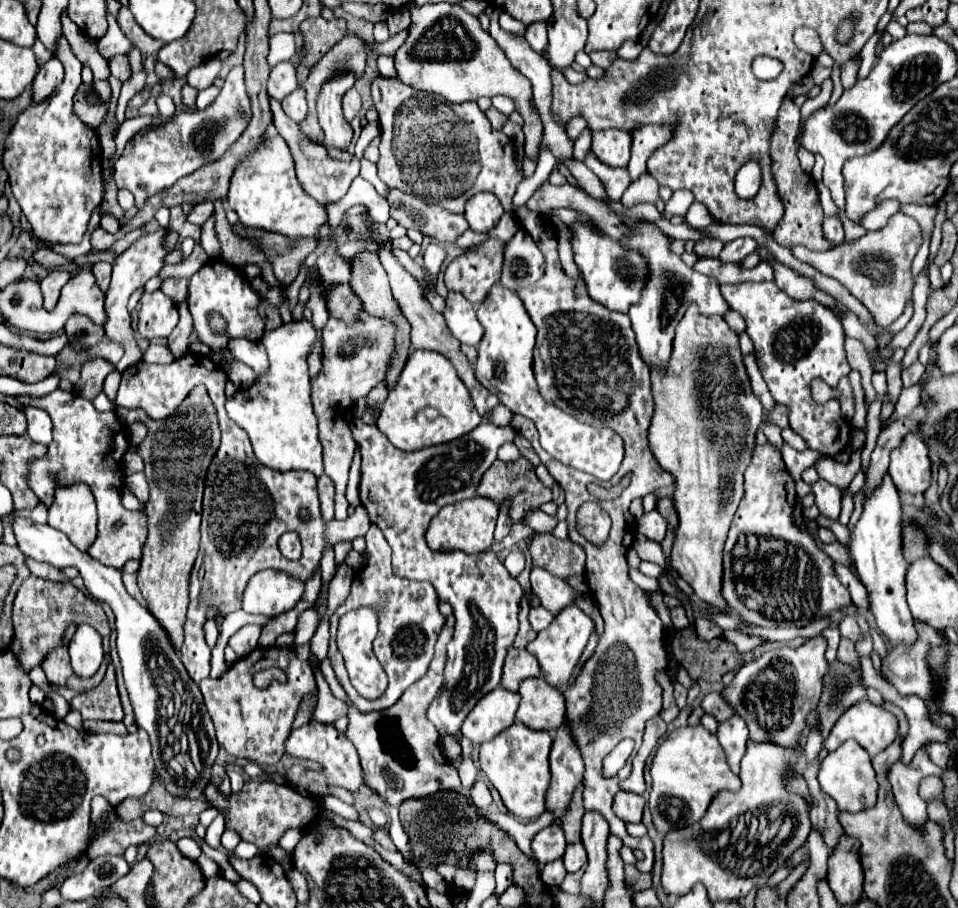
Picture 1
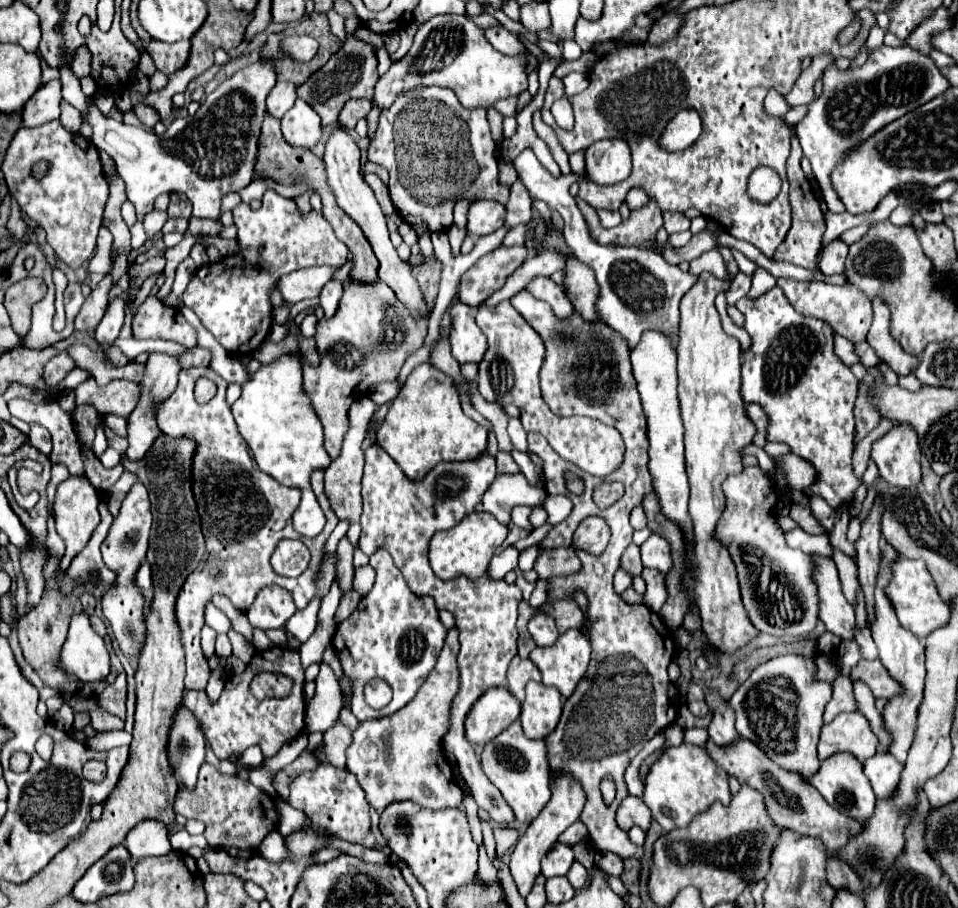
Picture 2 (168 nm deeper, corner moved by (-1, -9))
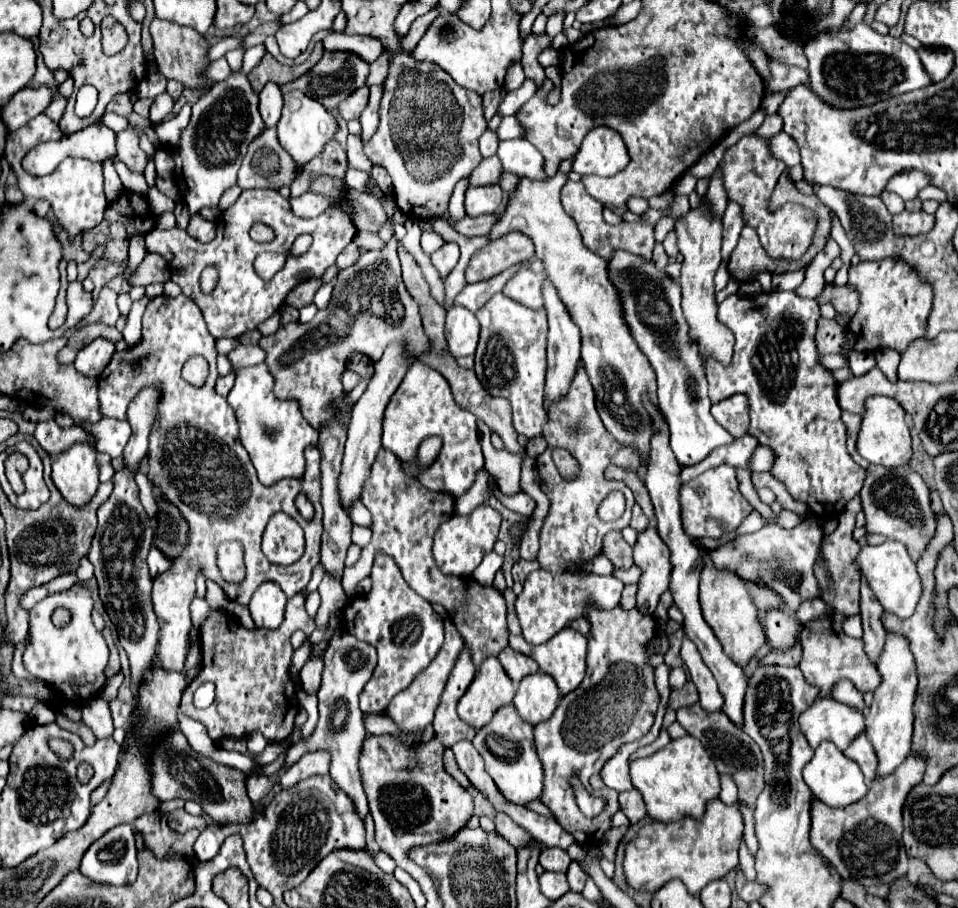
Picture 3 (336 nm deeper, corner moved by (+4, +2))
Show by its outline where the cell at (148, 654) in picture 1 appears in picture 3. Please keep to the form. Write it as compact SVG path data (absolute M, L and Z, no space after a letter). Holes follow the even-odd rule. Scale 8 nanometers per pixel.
M151 546L149 556L147 556L147 564L149 564L151 578L155 578L155 576L159 576L161 572L165 572L171 566L171 560L167 560L155 546Z

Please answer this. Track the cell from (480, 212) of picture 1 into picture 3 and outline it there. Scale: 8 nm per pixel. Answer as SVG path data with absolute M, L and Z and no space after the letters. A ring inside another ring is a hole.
M497 184L491 186L469 186L465 192L465 210L469 216L483 216L497 212L503 200L503 192Z

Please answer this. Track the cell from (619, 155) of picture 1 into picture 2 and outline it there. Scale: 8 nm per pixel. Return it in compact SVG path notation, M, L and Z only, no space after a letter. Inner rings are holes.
M602 139L584 151L586 179L598 185L614 185L632 171L630 147L622 139Z

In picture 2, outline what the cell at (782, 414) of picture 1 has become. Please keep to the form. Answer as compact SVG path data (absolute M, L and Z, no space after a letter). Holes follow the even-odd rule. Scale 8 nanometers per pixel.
M750 403L750 405L746 405L746 415L748 415L748 419L756 425L754 445L764 447L764 445L766 445L766 425L768 425L768 417L766 417L766 413L762 411L760 405Z

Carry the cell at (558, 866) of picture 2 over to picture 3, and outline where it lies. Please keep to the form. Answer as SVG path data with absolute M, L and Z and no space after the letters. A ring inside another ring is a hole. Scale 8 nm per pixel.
M543 848L541 858L539 858L539 864L545 870L553 870L553 872L565 872L569 862L571 862L569 854L561 848Z

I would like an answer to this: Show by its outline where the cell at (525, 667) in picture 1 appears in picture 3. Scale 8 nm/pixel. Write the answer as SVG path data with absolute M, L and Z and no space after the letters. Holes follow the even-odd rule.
M511 646L503 648L503 652L499 654L499 662L505 668L507 676L513 680L513 684L519 684L523 680L523 676L529 676L531 672L537 672L537 664L535 660L531 660L529 656L515 652Z

